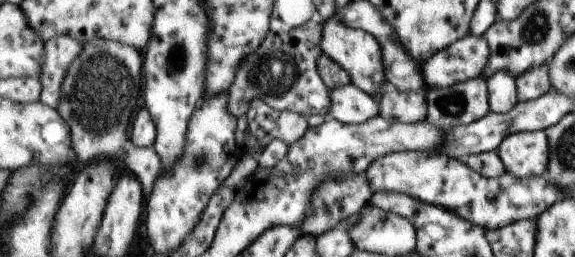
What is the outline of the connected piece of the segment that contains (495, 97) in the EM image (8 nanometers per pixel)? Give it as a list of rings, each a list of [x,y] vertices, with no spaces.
[[[506,70],[493,72],[484,79],[489,111],[503,114],[510,111],[518,102],[516,79]]]

